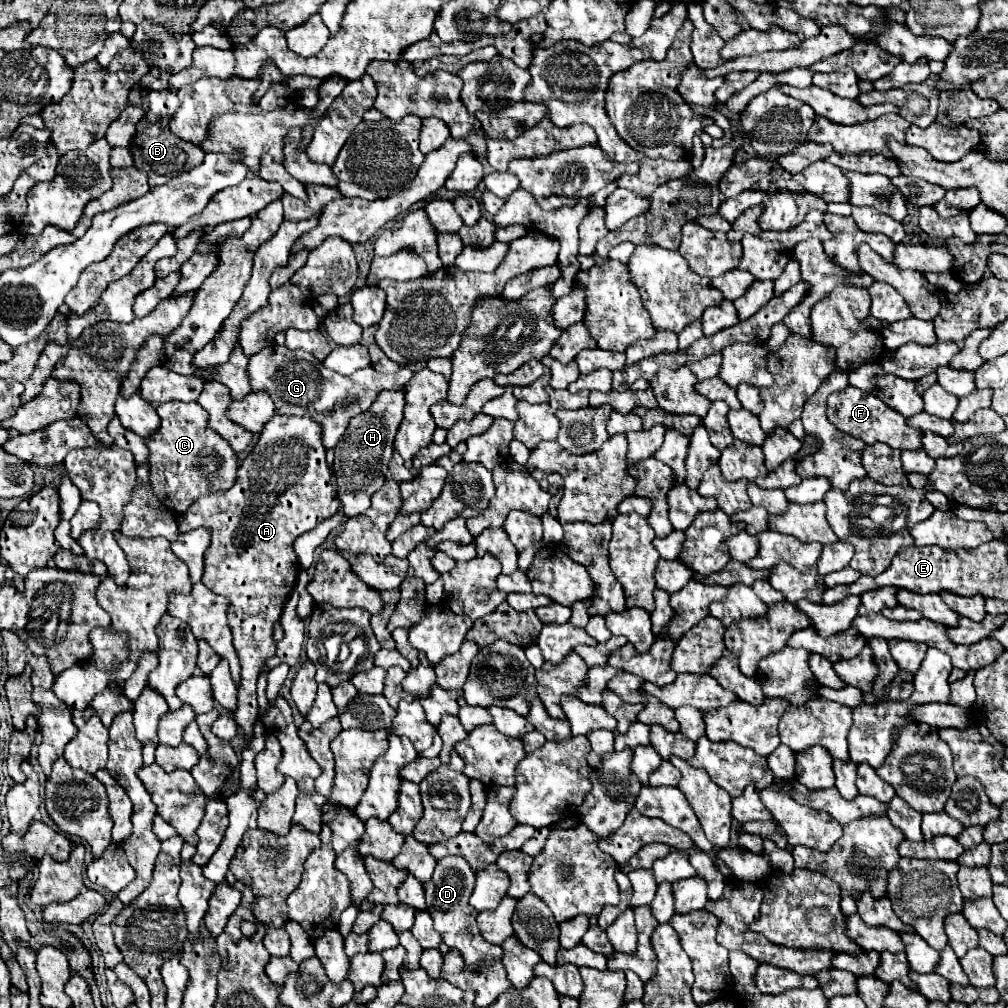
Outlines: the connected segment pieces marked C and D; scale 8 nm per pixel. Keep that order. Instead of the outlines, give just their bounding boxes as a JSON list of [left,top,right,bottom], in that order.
[[146,401,238,513],[424,855,502,965]]

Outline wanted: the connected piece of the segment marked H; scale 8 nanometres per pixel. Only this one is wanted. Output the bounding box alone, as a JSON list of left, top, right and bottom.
[334,389,404,517]

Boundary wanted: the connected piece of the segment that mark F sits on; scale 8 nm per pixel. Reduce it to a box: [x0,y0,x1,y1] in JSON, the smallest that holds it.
[826,387,922,449]

